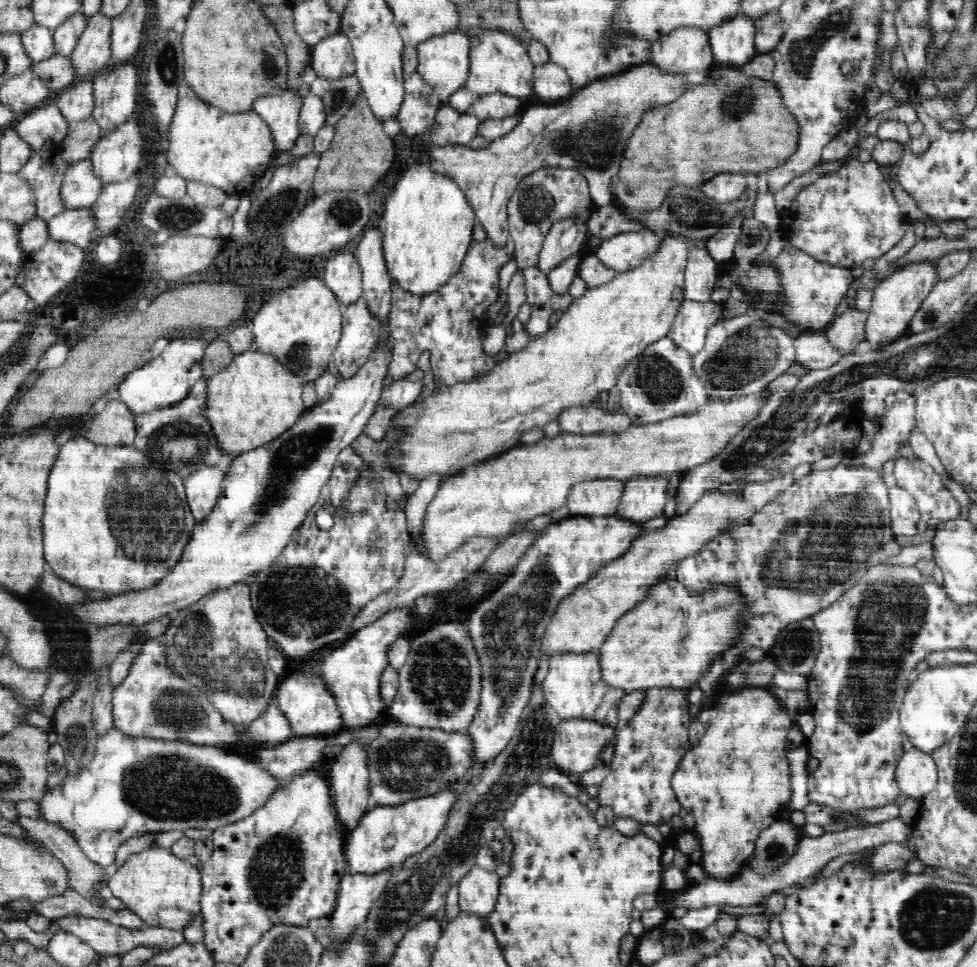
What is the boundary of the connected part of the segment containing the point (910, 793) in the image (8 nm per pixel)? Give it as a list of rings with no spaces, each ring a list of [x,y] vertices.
[[[912,747],[903,752],[896,769],[900,789],[908,798],[918,800],[936,789],[938,773],[934,753]]]

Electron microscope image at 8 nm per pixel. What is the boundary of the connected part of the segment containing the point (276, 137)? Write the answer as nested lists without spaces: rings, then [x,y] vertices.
[[[280,94],[254,98],[251,110],[254,111],[272,133],[272,140],[279,150],[294,146],[298,134],[296,118],[300,112],[301,96]]]

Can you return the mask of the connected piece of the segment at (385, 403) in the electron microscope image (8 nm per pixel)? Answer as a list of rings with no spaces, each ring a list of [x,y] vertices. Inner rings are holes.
[[[405,378],[387,382],[384,384],[382,390],[380,390],[376,406],[400,412],[417,400],[421,388],[422,385],[418,381],[406,381]]]

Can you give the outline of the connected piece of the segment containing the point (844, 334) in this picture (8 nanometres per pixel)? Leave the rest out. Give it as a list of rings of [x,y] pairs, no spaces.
[[[855,308],[840,314],[827,330],[827,337],[837,346],[845,350],[852,350],[864,340],[864,326],[868,316],[869,311]]]

